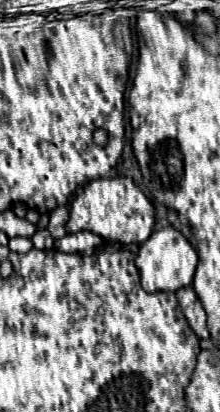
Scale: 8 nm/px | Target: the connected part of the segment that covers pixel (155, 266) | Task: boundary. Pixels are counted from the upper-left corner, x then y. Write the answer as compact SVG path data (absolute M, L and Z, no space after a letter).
M163 227L155 231L145 243L141 243L137 253L137 269L141 273L141 285L145 291L179 291L193 281L193 273L197 267L197 251L191 247L191 243L175 229L175 227Z

